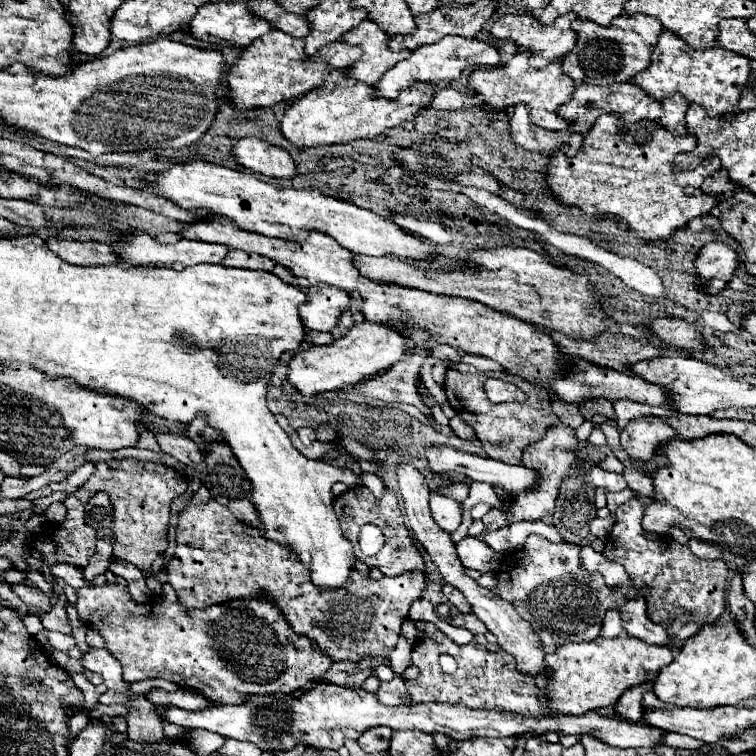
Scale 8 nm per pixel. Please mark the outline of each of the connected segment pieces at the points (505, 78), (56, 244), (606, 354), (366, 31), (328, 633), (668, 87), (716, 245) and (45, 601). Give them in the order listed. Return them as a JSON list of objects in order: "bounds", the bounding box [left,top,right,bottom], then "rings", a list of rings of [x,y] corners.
[{"bounds":[469,50,575,130],"rings":[[[521,50],[503,66],[473,70],[469,76],[469,86],[473,90],[477,90],[477,94],[483,96],[487,110],[505,110],[509,106],[525,102],[531,106],[533,124],[539,124],[547,130],[567,130],[571,126],[571,122],[561,118],[557,114],[557,108],[571,100],[571,96],[575,92],[575,82],[571,80],[571,76],[567,76],[561,70],[561,60],[555,60],[551,64],[547,64],[545,68],[537,70],[529,64],[531,58],[533,58],[533,54],[529,50]]]},{"bounds":[47,236,115,266],"rings":[[[59,236],[47,238],[47,248],[61,260],[77,266],[115,264],[115,248],[95,240],[63,240]]]},{"bounds":[543,330,663,374],"rings":[[[543,330],[549,336],[555,338],[559,344],[559,350],[567,358],[581,356],[585,360],[591,360],[599,366],[609,366],[613,370],[621,370],[627,374],[633,374],[627,366],[637,364],[641,360],[653,360],[663,356],[663,352],[655,344],[643,344],[627,334],[615,334],[615,332],[605,332],[597,338],[597,342],[587,342],[587,340],[567,340],[561,332],[551,332]]]},{"bounds":[341,20,413,84],"rings":[[[363,20],[341,40],[363,46],[363,56],[349,68],[349,76],[355,76],[357,80],[367,84],[377,84],[389,68],[413,54],[413,50],[393,52],[389,48],[391,36],[373,20]]]},{"bounds":[167,500,427,662],"rings":[[[211,500],[203,506],[187,506],[179,512],[177,522],[177,548],[175,554],[167,560],[167,578],[169,584],[175,588],[179,602],[187,610],[207,608],[211,604],[221,604],[233,598],[257,596],[267,594],[277,600],[283,608],[287,622],[291,622],[293,630],[317,640],[317,646],[327,652],[335,662],[339,660],[361,660],[367,656],[389,656],[391,648],[397,644],[401,634],[401,622],[407,618],[407,610],[413,600],[421,598],[423,590],[427,588],[425,572],[405,572],[399,576],[385,576],[381,580],[373,580],[361,576],[353,570],[351,580],[345,584],[343,590],[337,592],[319,592],[309,576],[309,570],[301,564],[297,556],[287,552],[287,548],[267,540],[259,528],[239,522],[227,506],[221,506],[217,500]]]},{"bounds":[633,30,751,116],"rings":[[[665,30],[653,50],[651,66],[639,72],[633,82],[657,100],[665,100],[667,96],[673,96],[673,92],[681,92],[689,102],[703,106],[709,116],[721,116],[737,110],[749,74],[751,60],[747,56],[739,56],[737,52],[725,50],[721,46],[713,46],[707,50],[691,50],[679,36]]]},{"bounds":[695,242,739,294],"rings":[[[707,242],[695,260],[697,274],[711,294],[719,294],[729,284],[737,266],[739,254],[725,242]]]},{"bounds":[11,584,51,612],"rings":[[[11,584],[11,590],[27,604],[27,606],[35,606],[35,608],[41,608],[45,612],[51,610],[49,606],[49,596],[45,596],[41,590],[33,588],[33,586],[27,586],[27,584]]]}]

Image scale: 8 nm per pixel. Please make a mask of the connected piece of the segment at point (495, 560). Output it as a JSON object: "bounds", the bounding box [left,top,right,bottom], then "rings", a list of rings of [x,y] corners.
{"bounds":[457,536,499,574],"rings":[[[465,536],[457,544],[457,554],[459,554],[465,568],[473,568],[483,574],[493,572],[499,564],[499,554],[491,546],[487,546],[481,538]]]}

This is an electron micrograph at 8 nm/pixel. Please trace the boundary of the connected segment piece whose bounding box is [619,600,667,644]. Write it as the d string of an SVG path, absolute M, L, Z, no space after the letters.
M633 600L631 604L625 604L619 612L621 612L621 622L623 622L623 628L629 636L635 636L635 638L641 638L645 642L659 642L659 644L667 644L667 634L665 630L659 626L659 624L653 624L649 620L647 614L643 612L637 612L637 608L645 608L645 600Z

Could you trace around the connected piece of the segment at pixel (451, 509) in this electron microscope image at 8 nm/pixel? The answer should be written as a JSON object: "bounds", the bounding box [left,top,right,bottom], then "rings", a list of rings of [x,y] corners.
{"bounds":[431,494,461,532],"rings":[[[431,494],[431,514],[445,532],[457,530],[457,526],[461,524],[461,510],[461,502],[441,494]]]}

